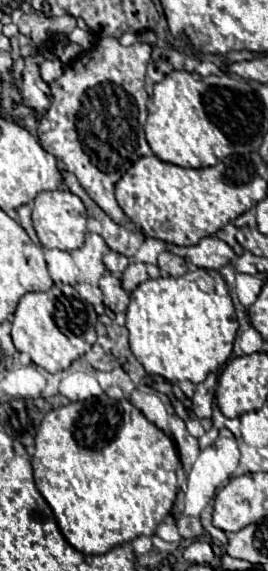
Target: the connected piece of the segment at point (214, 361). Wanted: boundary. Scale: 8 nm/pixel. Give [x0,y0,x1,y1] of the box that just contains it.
[126,270,238,384]

